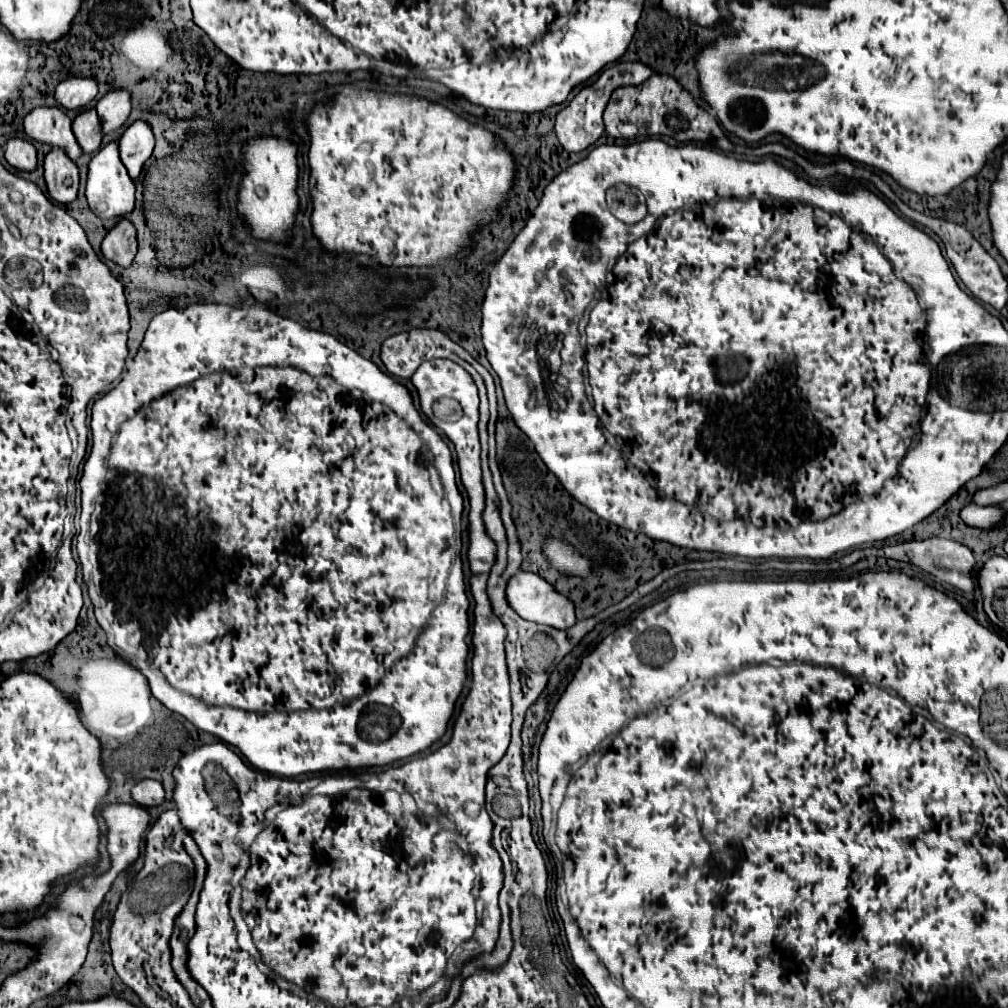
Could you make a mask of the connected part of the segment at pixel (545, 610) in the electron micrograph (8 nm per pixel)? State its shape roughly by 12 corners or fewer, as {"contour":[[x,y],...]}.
{"contour":[[535,573],[507,581],[507,603],[521,619],[569,629],[575,607]]}

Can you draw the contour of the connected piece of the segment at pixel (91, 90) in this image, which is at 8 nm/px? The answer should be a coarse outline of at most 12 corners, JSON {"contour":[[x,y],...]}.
{"contour":[[69,77],[55,89],[65,111],[83,109],[97,95],[97,83]]}

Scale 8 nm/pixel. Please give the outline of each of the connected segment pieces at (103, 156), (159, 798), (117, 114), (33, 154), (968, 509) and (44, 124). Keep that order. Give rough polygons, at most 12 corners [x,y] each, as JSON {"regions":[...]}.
{"regions":[[[109,143],[93,155],[85,197],[101,219],[135,207],[135,183]],[[143,779],[131,789],[131,797],[141,807],[161,805],[163,785]],[[111,91],[95,105],[103,133],[125,125],[131,95]],[[9,139],[5,159],[19,171],[35,171],[37,151],[25,139]],[[969,503],[961,519],[971,527],[989,529],[1005,519],[995,507]],[[59,107],[33,109],[23,131],[33,141],[81,157],[71,117]]]}

